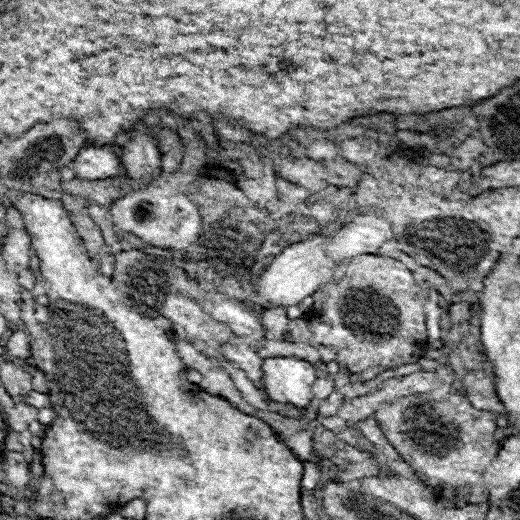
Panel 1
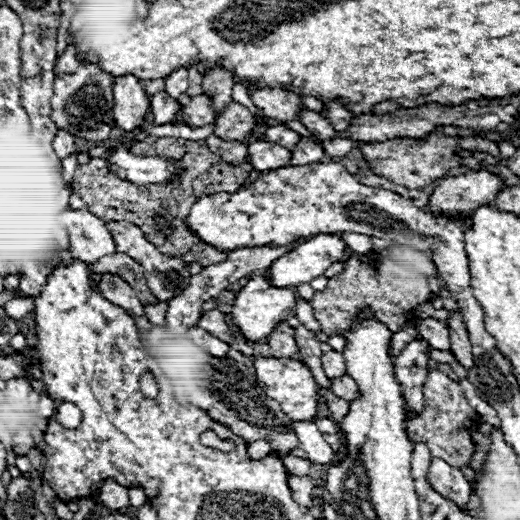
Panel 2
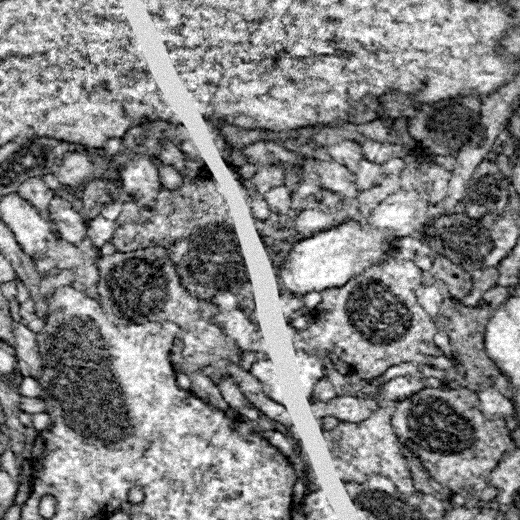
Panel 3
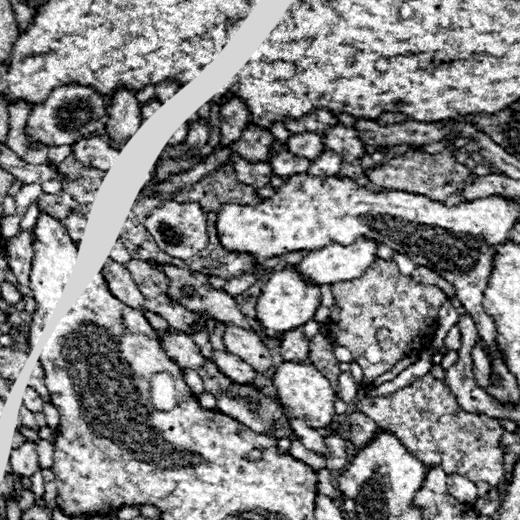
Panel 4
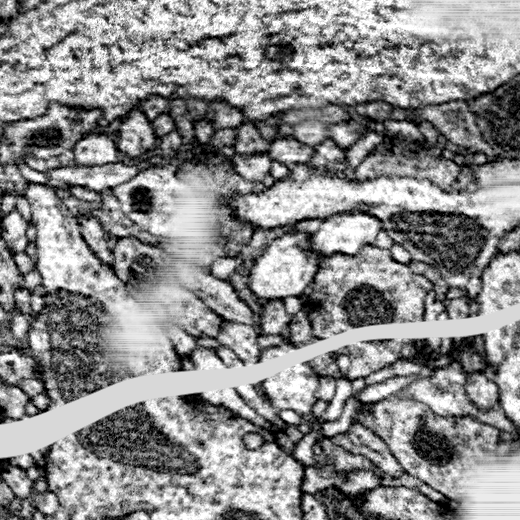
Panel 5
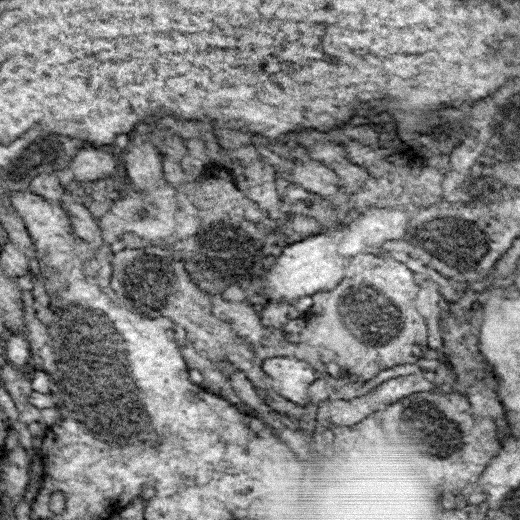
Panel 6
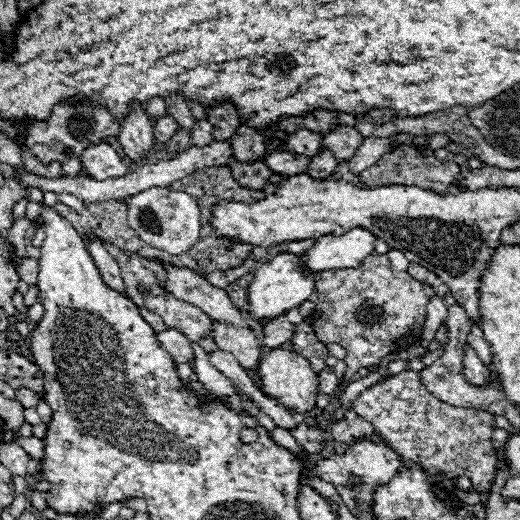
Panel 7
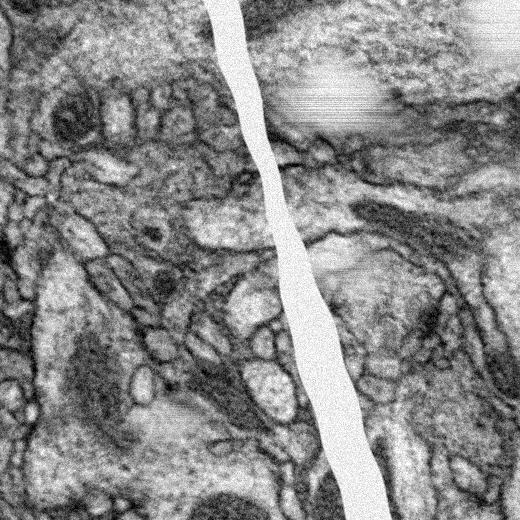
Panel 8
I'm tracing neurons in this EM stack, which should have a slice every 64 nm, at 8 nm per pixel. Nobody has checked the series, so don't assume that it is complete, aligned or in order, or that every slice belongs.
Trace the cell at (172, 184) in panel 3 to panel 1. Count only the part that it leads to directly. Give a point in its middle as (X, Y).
(171, 163)

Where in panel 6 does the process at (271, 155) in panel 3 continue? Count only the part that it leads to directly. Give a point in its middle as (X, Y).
(243, 155)

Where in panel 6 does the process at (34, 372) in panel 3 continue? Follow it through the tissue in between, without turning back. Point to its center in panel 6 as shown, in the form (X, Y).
(35, 332)

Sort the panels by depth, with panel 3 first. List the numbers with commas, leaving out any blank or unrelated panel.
3, 6, 1, 5, 7, 4, 8, 2

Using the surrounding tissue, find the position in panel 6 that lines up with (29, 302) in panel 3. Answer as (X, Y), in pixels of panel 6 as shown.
(43, 296)

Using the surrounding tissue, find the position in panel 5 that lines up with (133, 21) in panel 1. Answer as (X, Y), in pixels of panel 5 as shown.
(132, 17)

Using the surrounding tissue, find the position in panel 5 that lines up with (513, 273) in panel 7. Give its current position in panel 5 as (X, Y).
(512, 268)

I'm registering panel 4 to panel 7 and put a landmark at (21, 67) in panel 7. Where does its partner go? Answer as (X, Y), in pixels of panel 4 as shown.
(16, 64)

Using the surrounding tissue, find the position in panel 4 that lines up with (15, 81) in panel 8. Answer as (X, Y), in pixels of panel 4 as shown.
(19, 75)

